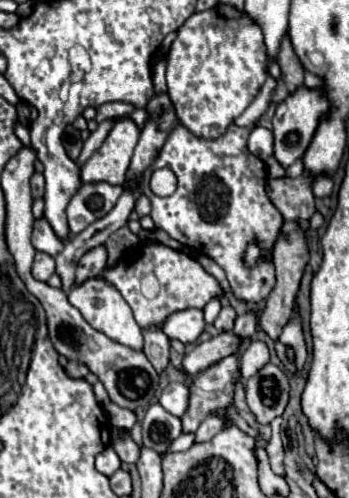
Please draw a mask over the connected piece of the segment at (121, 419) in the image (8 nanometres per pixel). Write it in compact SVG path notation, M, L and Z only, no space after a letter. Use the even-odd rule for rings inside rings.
M109 404L107 408L107 414L109 414L109 420L113 426L117 428L123 428L123 430L131 430L135 424L137 424L137 416L133 410L127 410L127 408L119 408L117 404Z

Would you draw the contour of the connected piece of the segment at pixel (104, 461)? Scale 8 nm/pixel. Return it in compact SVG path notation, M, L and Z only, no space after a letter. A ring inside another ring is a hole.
M105 448L101 454L97 454L97 458L95 458L95 468L97 468L101 474L111 476L115 470L121 468L121 460L119 460L119 456L115 454L113 448Z

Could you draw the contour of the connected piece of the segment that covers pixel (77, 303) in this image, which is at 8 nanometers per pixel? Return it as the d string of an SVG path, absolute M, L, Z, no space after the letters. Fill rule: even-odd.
M91 278L87 282L83 282L81 286L73 286L69 292L69 302L83 314L83 318L99 332L107 334L109 338L133 348L133 350L141 350L143 348L143 334L141 334L141 326L137 326L133 312L129 308L129 304L121 298L121 294L109 286L107 282L99 280L99 278Z

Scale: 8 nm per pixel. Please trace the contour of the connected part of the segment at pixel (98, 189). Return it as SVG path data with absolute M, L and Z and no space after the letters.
M105 182L83 184L67 206L71 234L83 232L89 224L109 214L109 210L117 204L117 198L121 194L123 194L121 186L111 186Z

